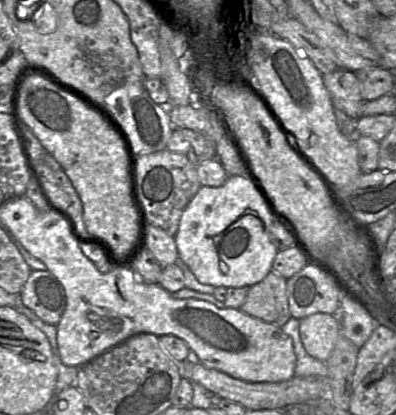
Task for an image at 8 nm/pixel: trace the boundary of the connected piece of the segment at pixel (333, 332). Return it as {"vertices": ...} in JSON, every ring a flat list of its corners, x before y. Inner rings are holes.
{"vertices":[[315,313,300,320,300,337,306,352,326,362,339,336,339,322,333,315]]}

